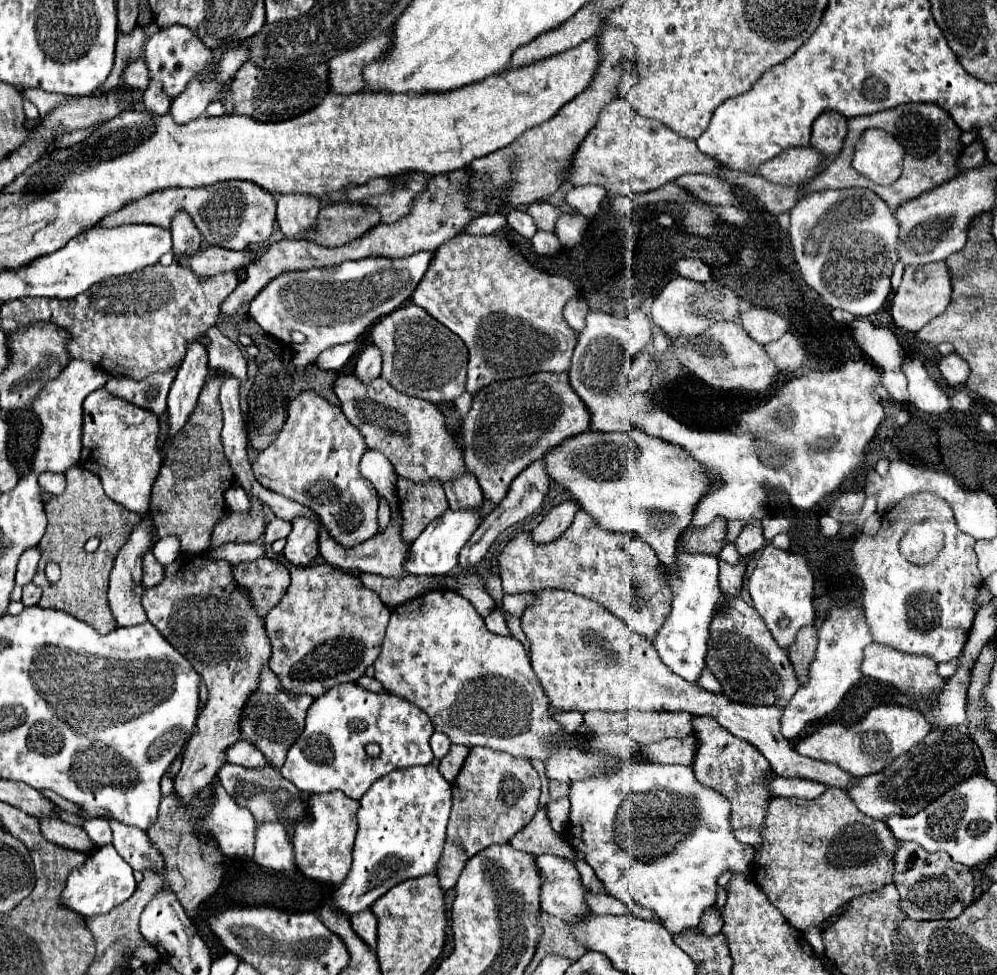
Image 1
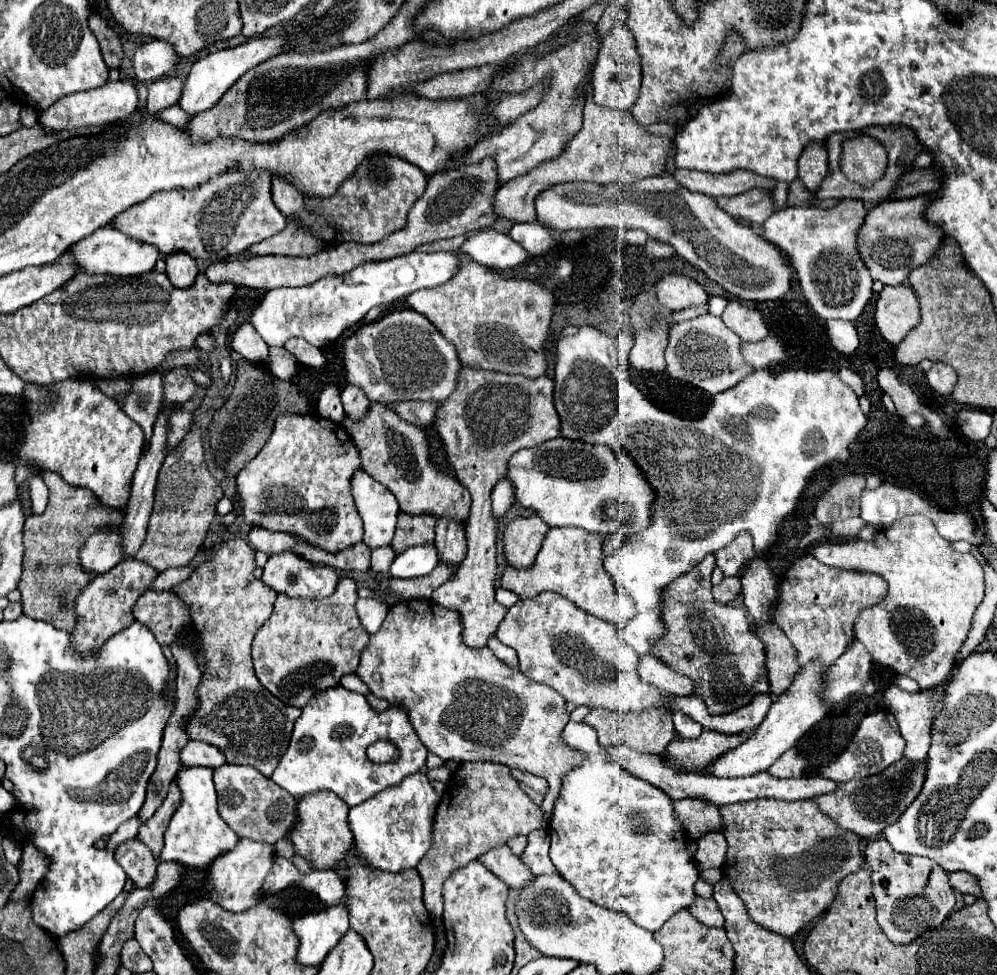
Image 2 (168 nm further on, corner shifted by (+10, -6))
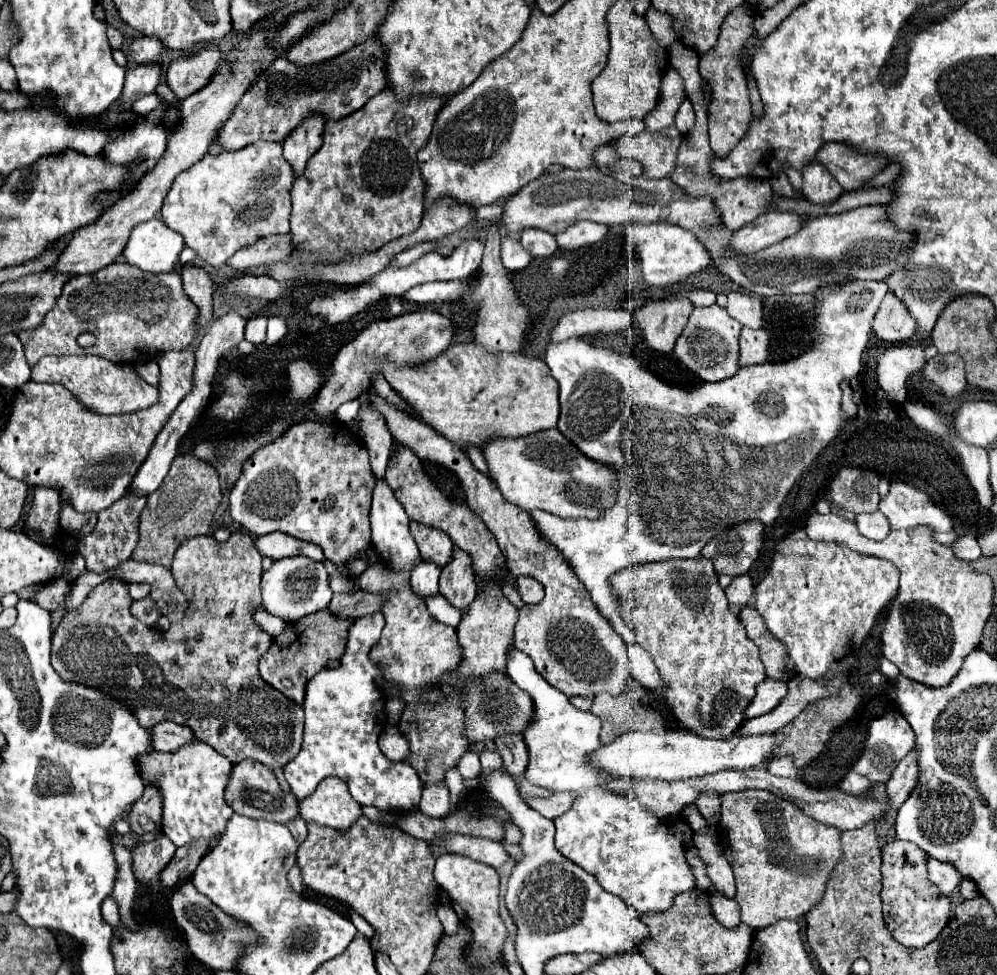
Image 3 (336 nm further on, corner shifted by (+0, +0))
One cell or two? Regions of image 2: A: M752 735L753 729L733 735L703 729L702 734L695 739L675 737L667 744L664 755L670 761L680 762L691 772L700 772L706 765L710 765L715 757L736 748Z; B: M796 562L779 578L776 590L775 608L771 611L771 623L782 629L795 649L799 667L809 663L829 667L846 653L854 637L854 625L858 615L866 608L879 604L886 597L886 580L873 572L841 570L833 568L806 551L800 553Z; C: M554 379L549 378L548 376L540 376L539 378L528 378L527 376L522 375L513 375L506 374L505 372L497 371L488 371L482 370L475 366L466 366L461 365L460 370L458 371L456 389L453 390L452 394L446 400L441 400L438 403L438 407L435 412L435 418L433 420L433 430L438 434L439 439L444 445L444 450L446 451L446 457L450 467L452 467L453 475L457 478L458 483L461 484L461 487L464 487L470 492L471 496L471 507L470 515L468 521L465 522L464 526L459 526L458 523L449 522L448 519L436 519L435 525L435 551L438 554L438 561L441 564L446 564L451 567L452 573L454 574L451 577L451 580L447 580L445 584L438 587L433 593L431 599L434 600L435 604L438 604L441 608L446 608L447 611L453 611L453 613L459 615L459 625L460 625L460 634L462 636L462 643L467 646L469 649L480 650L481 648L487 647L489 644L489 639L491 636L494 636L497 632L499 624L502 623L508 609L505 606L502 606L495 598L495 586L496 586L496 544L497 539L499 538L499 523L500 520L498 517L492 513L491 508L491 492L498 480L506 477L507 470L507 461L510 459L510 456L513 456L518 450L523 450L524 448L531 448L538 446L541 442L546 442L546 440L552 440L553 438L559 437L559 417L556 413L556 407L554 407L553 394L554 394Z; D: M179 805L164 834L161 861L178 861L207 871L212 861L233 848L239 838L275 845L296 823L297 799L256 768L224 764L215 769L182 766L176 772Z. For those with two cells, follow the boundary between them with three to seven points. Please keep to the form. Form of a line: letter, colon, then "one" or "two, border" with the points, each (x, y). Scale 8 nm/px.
A: one
B: one
C: two, border (463, 526), (462, 529), (466, 540), (466, 555), (454, 574)
D: two, border (213, 769), (212, 781), (216, 793), (218, 814), (239, 837)

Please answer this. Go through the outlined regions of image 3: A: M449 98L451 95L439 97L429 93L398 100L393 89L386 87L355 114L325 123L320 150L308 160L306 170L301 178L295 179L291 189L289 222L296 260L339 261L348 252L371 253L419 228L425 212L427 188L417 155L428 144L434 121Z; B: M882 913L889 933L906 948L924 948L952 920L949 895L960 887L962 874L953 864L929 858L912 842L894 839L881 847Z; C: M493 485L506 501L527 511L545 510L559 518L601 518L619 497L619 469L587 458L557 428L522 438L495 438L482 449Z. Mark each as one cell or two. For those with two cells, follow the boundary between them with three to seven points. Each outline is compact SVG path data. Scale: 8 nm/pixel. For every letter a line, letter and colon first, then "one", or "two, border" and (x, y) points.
A: one
B: two, border (929, 858), (926, 863), (929, 879), (943, 893), (948, 895)
C: one

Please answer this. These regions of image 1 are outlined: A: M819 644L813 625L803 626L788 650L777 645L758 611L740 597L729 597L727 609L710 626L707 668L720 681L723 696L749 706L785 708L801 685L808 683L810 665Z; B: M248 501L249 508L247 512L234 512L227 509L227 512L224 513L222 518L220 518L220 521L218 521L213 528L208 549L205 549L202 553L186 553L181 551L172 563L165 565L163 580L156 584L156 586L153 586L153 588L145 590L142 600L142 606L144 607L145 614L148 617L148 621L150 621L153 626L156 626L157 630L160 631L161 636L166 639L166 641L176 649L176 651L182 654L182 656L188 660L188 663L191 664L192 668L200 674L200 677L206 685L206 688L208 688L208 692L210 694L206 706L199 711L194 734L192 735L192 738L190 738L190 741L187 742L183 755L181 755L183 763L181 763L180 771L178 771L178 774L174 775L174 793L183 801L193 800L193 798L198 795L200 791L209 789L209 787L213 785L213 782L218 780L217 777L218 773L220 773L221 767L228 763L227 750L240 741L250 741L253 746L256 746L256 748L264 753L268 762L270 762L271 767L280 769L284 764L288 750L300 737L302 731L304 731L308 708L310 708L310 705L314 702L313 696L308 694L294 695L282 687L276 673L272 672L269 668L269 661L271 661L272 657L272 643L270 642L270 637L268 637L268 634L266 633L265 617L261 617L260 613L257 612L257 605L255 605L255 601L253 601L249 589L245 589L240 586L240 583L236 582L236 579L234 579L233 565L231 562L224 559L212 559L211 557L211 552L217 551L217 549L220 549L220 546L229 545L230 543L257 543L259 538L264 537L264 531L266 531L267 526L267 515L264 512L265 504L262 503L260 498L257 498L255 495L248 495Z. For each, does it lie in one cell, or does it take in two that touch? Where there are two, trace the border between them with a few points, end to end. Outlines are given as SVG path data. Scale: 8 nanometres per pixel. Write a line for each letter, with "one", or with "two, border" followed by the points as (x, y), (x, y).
A: two, border (787, 650), (789, 662), (800, 685)
B: two, border (268, 667), (262, 669), (259, 684), (243, 708), (240, 722), (243, 740)

